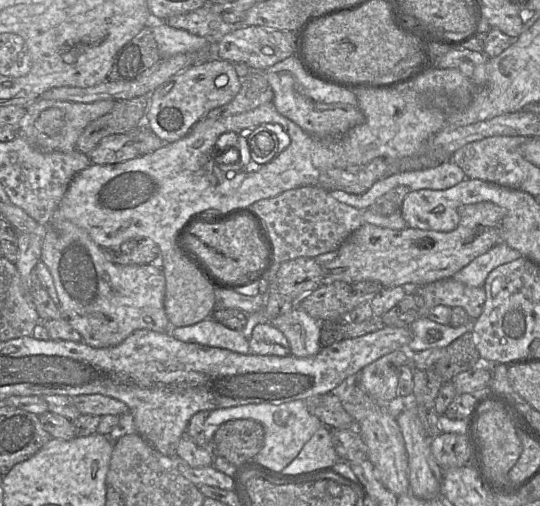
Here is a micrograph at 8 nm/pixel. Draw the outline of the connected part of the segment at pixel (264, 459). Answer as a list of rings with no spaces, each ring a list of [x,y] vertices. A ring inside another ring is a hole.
[[[295,400],[279,405],[261,403],[215,409],[210,411],[205,421],[205,436],[207,435],[207,438],[209,438],[220,425],[235,419],[255,420],[262,424],[265,430],[262,449],[244,465],[254,465],[273,472],[281,472],[288,466],[298,456],[307,441],[323,426],[322,422],[308,411],[304,400]]]

